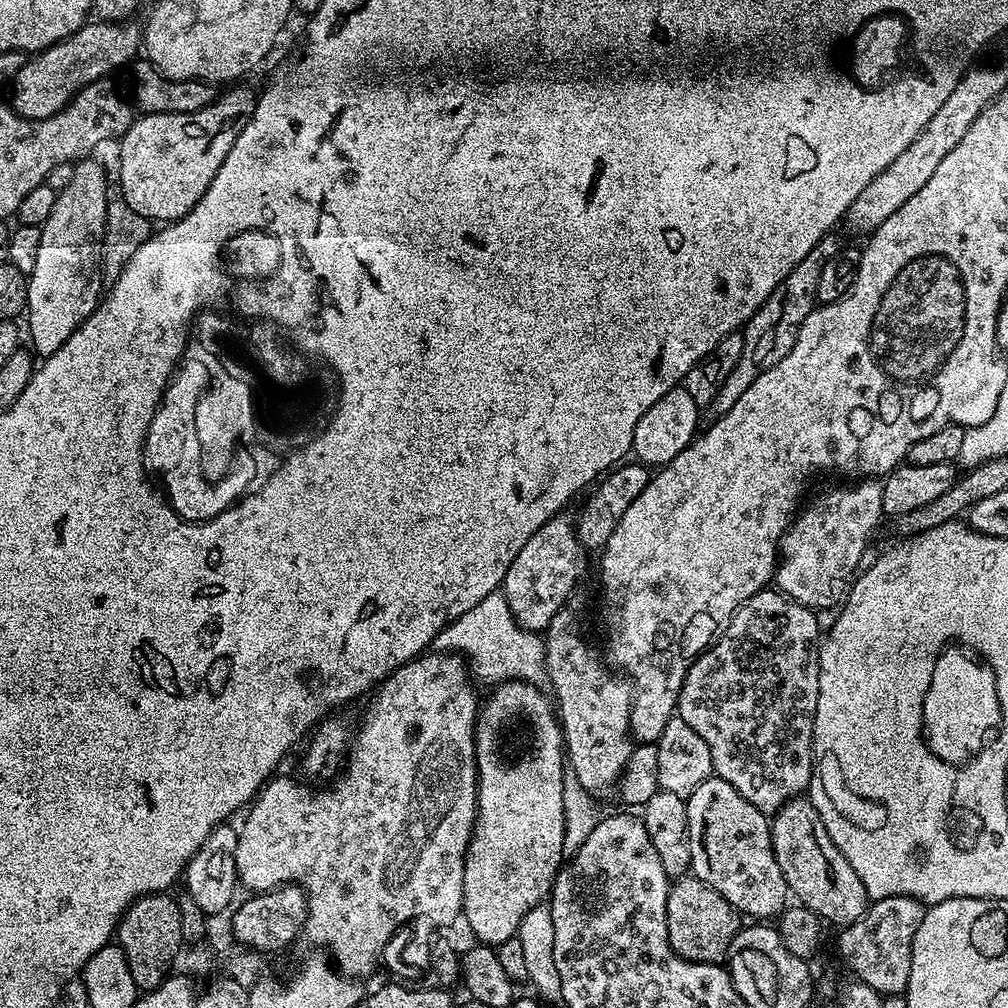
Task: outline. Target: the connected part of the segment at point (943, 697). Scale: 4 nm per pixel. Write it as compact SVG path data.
M949 646L940 653L926 690L923 736L928 749L951 765L972 759L999 729L1000 703L996 675L983 660L960 646Z

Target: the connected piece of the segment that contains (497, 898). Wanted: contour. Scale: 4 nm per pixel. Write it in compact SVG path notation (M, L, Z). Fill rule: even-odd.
M516 680L500 682L480 705L476 719L476 825L472 828L472 840L468 844L468 853L464 859L464 911L463 919L468 919L468 928L476 935L475 939L481 944L495 946L506 942L511 936L520 931L522 918L534 906L538 906L551 893L552 883L556 873L562 867L565 859L564 851L564 812L562 806L563 776L566 771L566 756L563 751L562 734L554 713L553 705L545 702L540 694L541 689L532 684L520 683Z

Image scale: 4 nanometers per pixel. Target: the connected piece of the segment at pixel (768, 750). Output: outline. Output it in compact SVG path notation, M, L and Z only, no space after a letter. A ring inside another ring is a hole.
M769 586L743 601L740 607L733 611L732 620L724 625L724 631L717 635L711 646L703 649L700 655L693 659L690 670L684 673L684 685L678 697L678 715L688 723L690 730L698 730L702 742L710 746L713 773L719 779L730 782L730 786L734 786L734 790L738 790L738 794L742 794L742 798L750 802L750 806L765 814L775 814L787 800L803 797L807 793L808 783L812 780L812 731L818 706L818 674L822 639L822 624L820 628L816 616L817 613L813 609L788 599L783 592Z

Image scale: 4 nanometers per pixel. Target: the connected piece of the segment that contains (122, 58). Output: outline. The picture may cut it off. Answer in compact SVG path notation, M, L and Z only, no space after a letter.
M86 22L77 32L59 40L52 47L42 52L29 55L24 65L18 70L18 74L11 81L12 96L10 95L10 107L17 116L27 120L45 120L54 114L58 114L71 100L86 86L90 86L95 80L111 77L115 68L120 68L124 63L135 61L142 48L142 28L133 22Z

